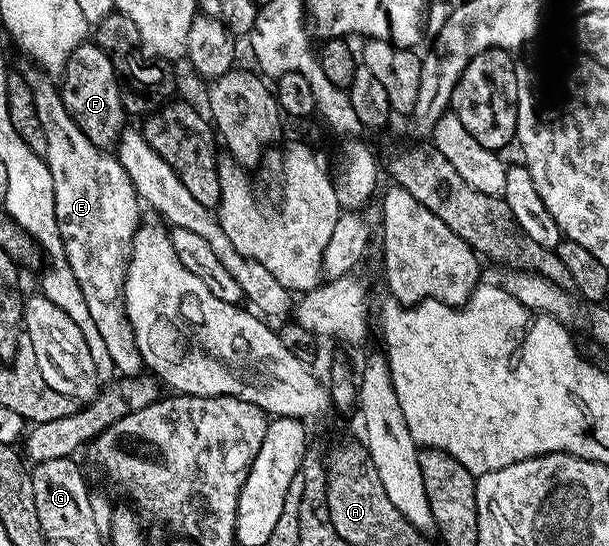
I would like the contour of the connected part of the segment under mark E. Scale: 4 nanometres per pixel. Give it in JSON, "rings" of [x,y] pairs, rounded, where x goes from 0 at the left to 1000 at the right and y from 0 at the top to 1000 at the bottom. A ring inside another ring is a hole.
{"rings":[[[64,126],[44,132],[43,143],[46,159],[53,165],[56,192],[62,200],[62,222],[69,222],[69,244],[76,244],[76,297],[82,324],[89,324],[89,390],[95,397],[95,427],[102,434],[105,469],[122,500],[122,515],[128,515],[128,529],[135,529],[135,544],[141,544],[141,566],[148,566],[148,582],[161,601],[161,610],[167,610],[167,626],[174,630],[174,647],[181,647],[181,661],[189,678],[199,689],[222,690],[238,678],[238,670],[223,612],[207,581],[204,516],[210,478],[217,471],[217,436],[233,414],[233,366],[189,282],[153,266],[148,251],[141,251],[141,244],[135,244],[135,236],[115,214],[99,181],[94,154]]]}

